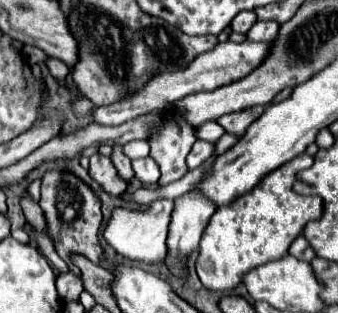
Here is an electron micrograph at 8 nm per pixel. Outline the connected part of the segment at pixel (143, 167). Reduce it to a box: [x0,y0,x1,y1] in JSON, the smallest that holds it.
[133,156,159,184]

